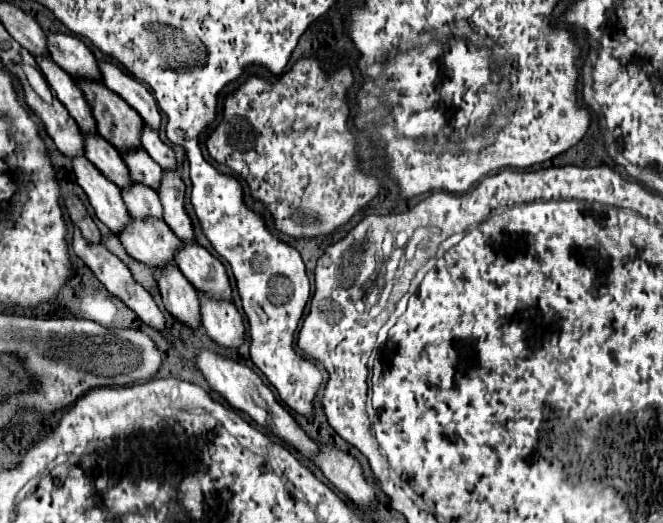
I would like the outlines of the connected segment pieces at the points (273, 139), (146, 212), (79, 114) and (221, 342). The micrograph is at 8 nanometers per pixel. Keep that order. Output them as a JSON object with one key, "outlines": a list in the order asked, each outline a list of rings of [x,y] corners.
{"outlines":[[[[306,58],[276,82],[256,76],[248,78],[232,96],[226,98],[222,118],[206,140],[210,156],[220,164],[230,166],[248,184],[252,196],[264,202],[266,208],[270,206],[276,228],[294,238],[330,234],[348,222],[348,212],[352,212],[352,208],[336,204],[336,196],[324,196],[324,192],[352,192],[352,204],[360,210],[378,194],[380,188],[376,178],[356,172],[356,146],[354,136],[348,130],[347,89],[354,83],[350,67],[342,66],[328,80],[326,74],[328,72],[324,70],[316,70],[316,60]]],[[[132,184],[130,190],[122,192],[122,198],[124,198],[124,204],[128,206],[132,216],[158,216],[162,220],[162,216],[160,216],[160,198],[156,196],[156,192],[152,188],[146,188],[142,184]]],[[[38,56],[36,62],[42,68],[50,88],[56,92],[58,100],[66,106],[70,116],[78,122],[82,132],[96,132],[96,120],[92,120],[92,112],[88,112],[88,104],[84,104],[84,96],[80,96],[76,82],[58,64],[54,64],[50,56]]],[[[200,294],[202,308],[202,326],[206,334],[222,348],[238,350],[244,344],[244,322],[240,312],[230,302],[216,302]]]]}

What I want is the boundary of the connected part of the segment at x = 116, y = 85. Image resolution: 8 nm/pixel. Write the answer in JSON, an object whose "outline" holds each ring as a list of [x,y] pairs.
{"outline":[[[100,62],[98,66],[104,78],[104,84],[112,92],[116,92],[122,100],[126,100],[142,116],[142,120],[146,124],[152,124],[152,128],[156,128],[158,132],[160,130],[160,110],[158,110],[156,98],[136,78],[128,76],[118,66],[110,62]]]}

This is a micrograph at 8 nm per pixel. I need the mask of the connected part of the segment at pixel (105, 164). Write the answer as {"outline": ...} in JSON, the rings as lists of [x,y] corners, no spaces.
{"outline":[[[84,134],[84,138],[86,138],[86,158],[92,164],[96,164],[96,168],[100,168],[100,172],[104,172],[108,180],[118,184],[118,188],[124,188],[124,184],[128,184],[128,180],[132,178],[128,176],[128,168],[124,168],[124,160],[120,160],[118,150],[112,148],[102,136]]]}

